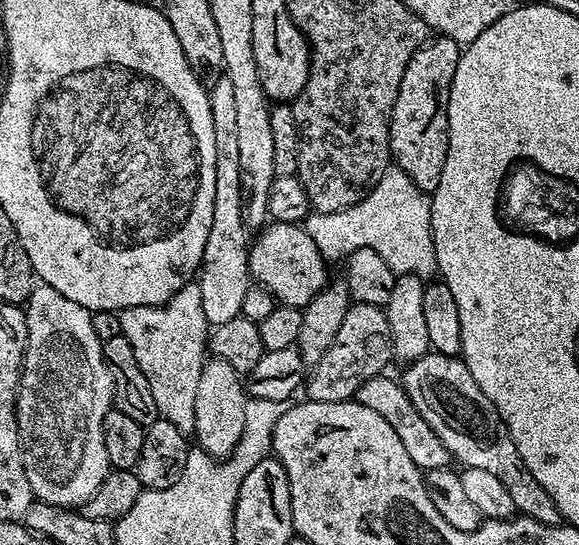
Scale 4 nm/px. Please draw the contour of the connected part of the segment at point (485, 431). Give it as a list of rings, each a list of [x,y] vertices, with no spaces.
[[[428,352],[419,359],[405,366],[406,374],[400,377],[406,393],[412,399],[416,411],[424,415],[424,420],[436,435],[440,435],[440,443],[448,447],[451,458],[459,461],[459,466],[471,469],[480,467],[496,475],[514,500],[514,508],[523,517],[531,517],[549,525],[563,524],[556,503],[552,503],[552,495],[536,483],[532,471],[524,467],[520,459],[520,451],[516,451],[516,443],[512,443],[512,435],[504,427],[496,407],[480,391],[472,373],[459,356],[446,356],[443,353]]]

